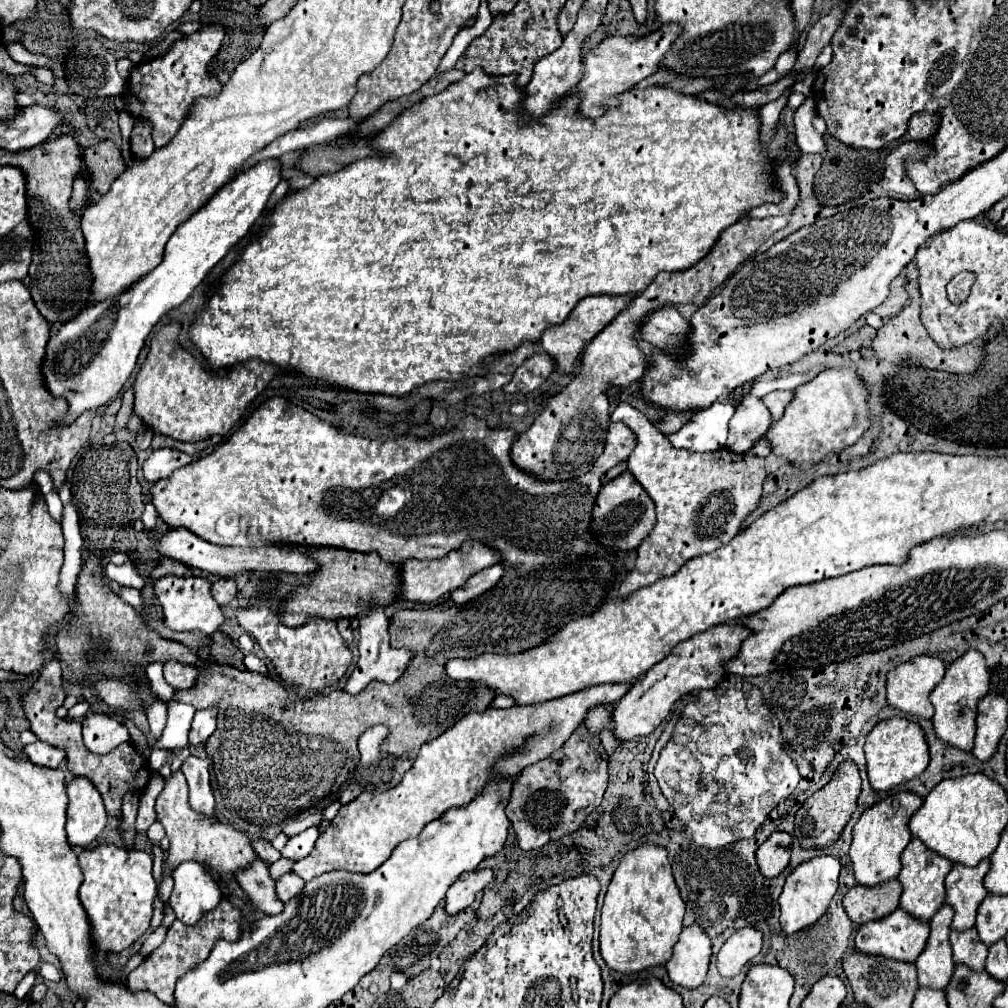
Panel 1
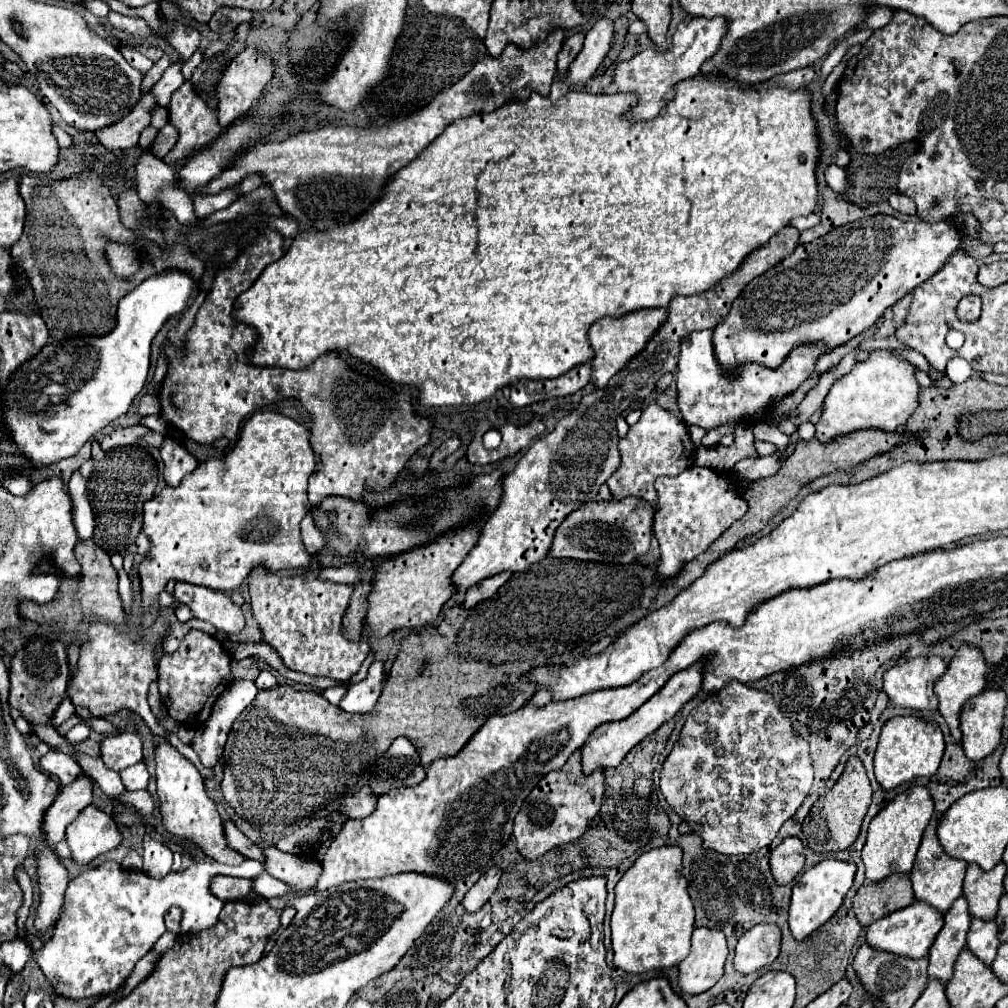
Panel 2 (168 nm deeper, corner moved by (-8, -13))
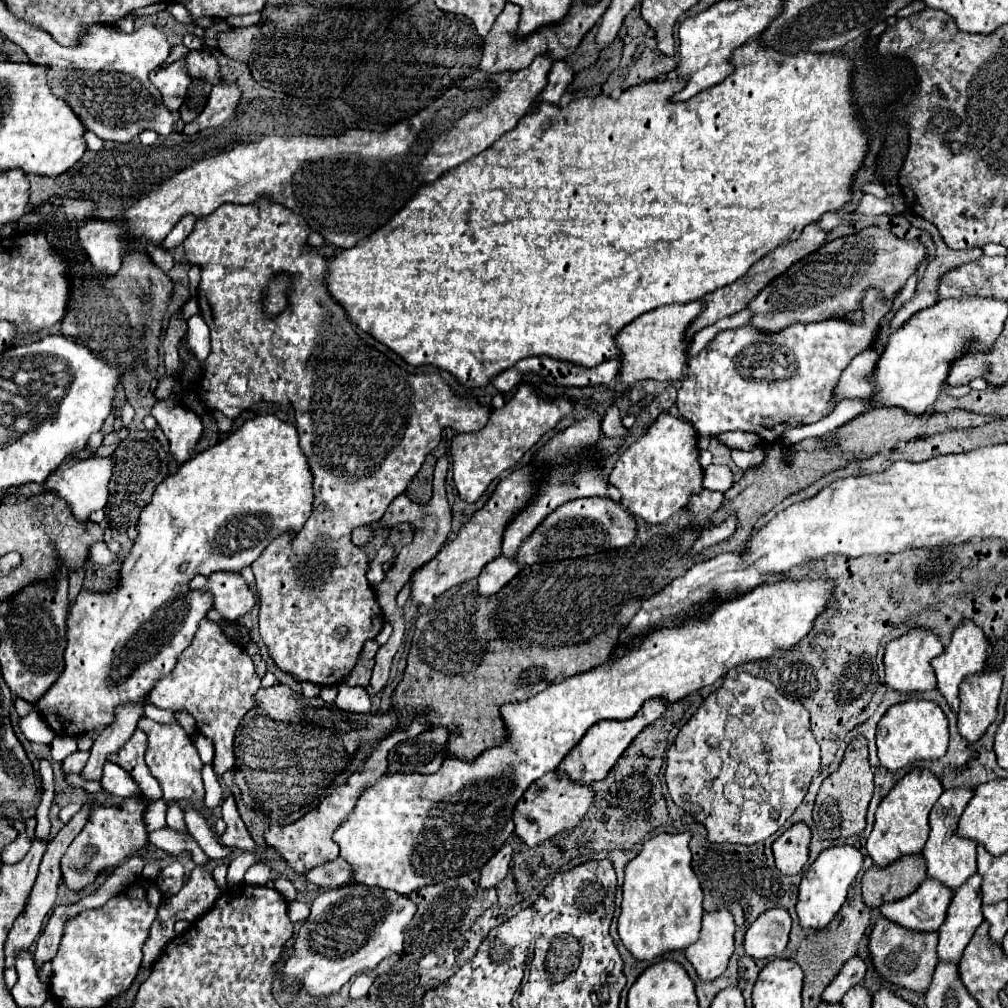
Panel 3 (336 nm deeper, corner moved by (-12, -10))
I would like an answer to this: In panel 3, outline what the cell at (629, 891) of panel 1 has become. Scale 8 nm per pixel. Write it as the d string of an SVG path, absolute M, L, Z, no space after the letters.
M657 834L625 866L619 936L639 960L653 960L673 950L685 950L699 938L703 918L703 890L691 868L691 834Z

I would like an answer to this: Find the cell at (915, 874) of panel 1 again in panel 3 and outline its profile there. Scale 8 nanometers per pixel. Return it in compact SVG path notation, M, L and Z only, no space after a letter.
M973 788L945 790L929 814L931 832L929 832L929 840L923 848L923 856L927 860L927 874L931 878L941 880L951 890L957 890L969 876L973 876L977 872L977 842L971 842L969 838L961 838L957 834L959 816L963 814L963 810L971 798L973 798Z

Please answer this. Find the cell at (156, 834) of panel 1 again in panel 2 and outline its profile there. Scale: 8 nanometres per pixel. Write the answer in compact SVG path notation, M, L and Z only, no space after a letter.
M153 837L143 841L143 871L155 879L163 879L171 873L174 853Z

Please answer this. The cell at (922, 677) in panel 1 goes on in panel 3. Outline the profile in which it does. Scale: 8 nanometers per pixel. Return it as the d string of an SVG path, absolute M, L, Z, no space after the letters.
M911 628L907 634L885 644L885 684L897 692L925 692L937 686L931 660L943 652L943 644L925 628Z

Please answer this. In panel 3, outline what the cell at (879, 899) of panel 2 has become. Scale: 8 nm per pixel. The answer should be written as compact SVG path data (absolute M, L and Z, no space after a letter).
M909 854L883 868L871 866L861 878L863 900L871 908L879 908L885 902L905 898L915 892L927 878L927 866L921 854Z

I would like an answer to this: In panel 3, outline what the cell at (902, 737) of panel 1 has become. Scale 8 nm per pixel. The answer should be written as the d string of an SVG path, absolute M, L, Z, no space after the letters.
M905 700L891 706L877 726L879 762L889 772L895 772L917 760L941 758L947 752L949 722L945 712L929 700Z

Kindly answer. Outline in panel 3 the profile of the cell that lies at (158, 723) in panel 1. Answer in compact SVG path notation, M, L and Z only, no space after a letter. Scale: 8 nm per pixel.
M95 542L95 544L89 548L87 560L89 560L91 564L107 566L107 564L113 564L113 562L117 560L117 556L108 549L105 542Z

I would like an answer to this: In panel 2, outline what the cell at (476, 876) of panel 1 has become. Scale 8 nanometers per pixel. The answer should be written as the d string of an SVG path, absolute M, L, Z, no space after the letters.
M493 867L485 875L481 875L481 879L467 891L467 895L463 899L463 907L467 909L467 913L477 913L487 903L487 899L497 889L499 877L501 877L501 869L499 867Z

